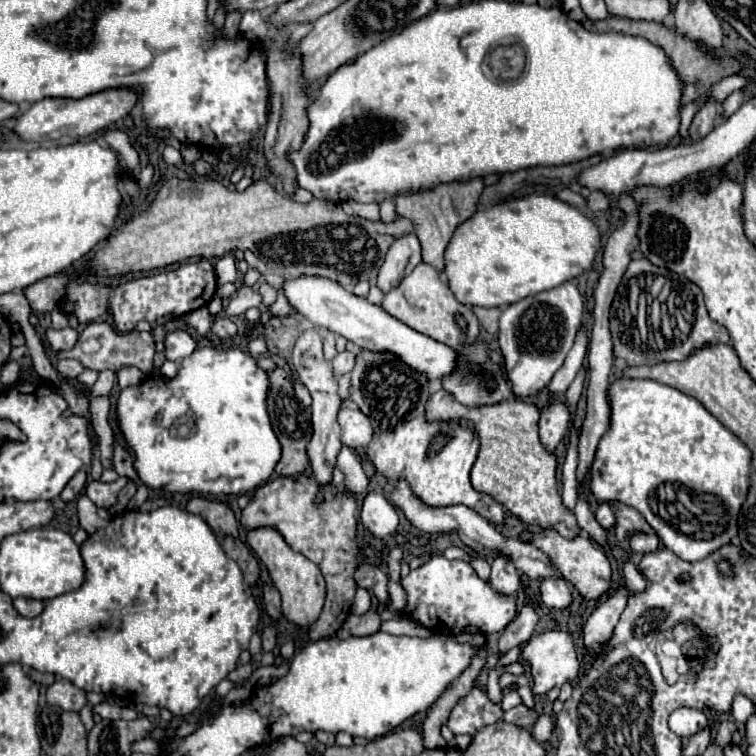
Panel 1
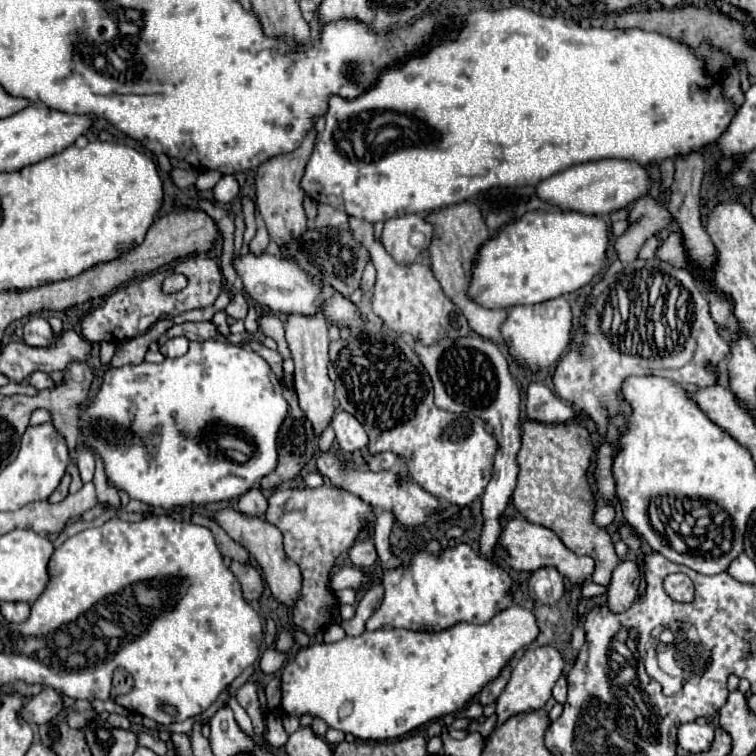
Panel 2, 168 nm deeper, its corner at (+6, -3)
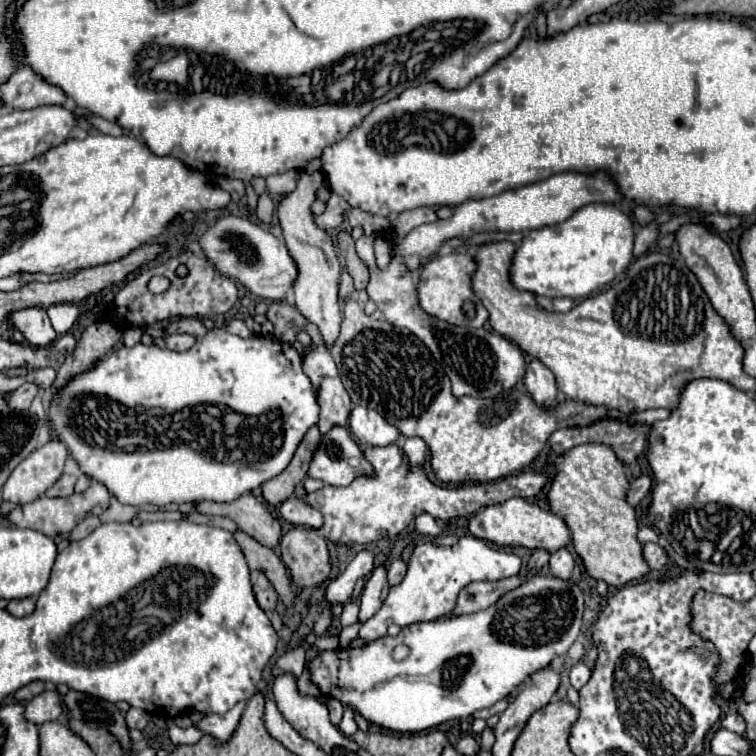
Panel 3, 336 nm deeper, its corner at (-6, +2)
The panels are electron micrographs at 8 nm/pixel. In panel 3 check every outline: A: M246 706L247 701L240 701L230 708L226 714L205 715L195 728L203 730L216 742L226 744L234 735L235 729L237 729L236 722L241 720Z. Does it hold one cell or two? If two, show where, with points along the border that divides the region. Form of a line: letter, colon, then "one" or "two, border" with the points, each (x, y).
A: one

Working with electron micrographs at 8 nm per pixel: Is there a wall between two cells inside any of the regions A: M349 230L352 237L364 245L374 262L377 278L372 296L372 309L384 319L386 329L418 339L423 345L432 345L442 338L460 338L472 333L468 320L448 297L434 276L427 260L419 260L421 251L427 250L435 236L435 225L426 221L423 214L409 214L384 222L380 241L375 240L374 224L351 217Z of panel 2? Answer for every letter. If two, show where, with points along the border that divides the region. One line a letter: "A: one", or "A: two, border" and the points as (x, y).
A: two, border (381, 241), (387, 253), (400, 264), (409, 264), (418, 259)

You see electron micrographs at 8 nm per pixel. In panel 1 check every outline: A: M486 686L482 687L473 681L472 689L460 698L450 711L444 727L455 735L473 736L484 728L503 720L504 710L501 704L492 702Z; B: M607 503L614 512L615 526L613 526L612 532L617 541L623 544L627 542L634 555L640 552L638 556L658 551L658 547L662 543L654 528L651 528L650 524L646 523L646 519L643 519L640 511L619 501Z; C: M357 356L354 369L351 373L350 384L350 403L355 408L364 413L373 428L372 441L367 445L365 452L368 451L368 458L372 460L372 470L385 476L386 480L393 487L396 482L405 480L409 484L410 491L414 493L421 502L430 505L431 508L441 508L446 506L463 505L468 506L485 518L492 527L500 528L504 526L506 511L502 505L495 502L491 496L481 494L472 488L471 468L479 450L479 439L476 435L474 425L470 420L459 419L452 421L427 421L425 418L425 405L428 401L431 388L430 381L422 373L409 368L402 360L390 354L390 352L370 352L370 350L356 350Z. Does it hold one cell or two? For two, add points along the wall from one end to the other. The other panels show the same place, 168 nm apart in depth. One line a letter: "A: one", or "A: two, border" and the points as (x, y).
A: one
B: two, border (654, 533), (636, 532), (627, 541)
C: one

